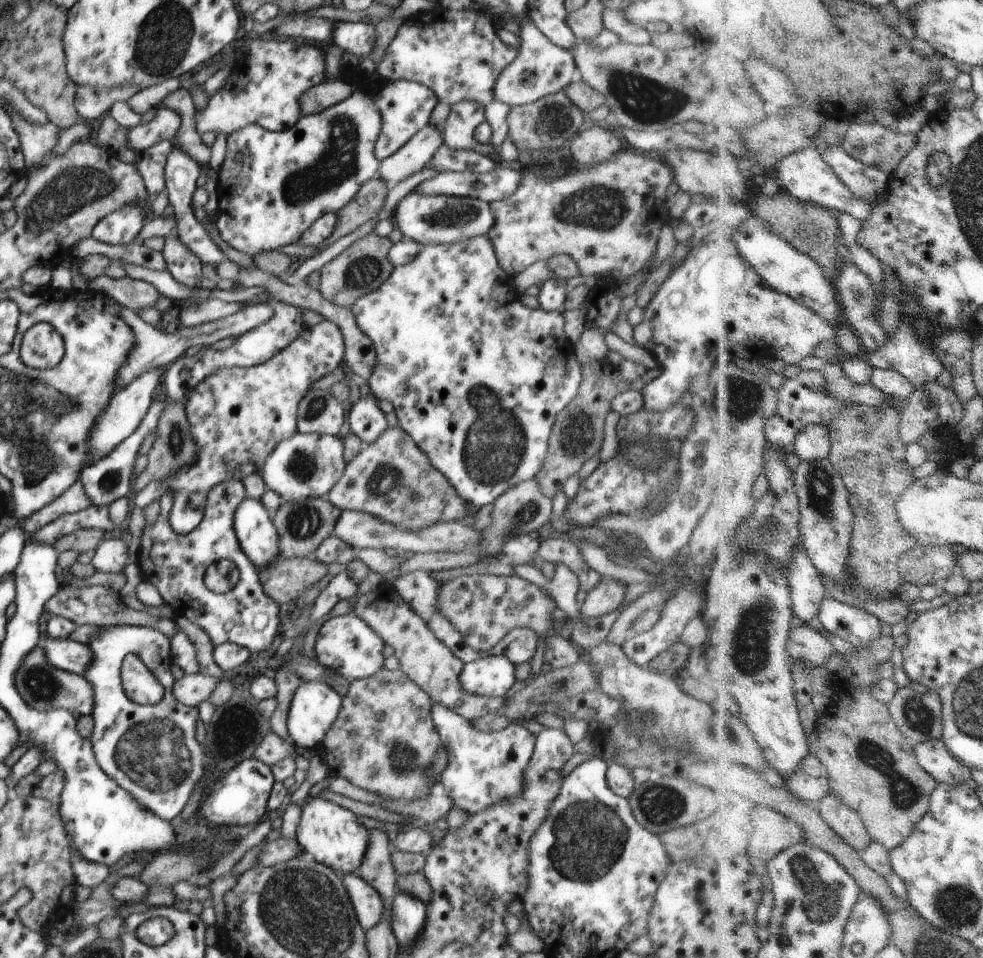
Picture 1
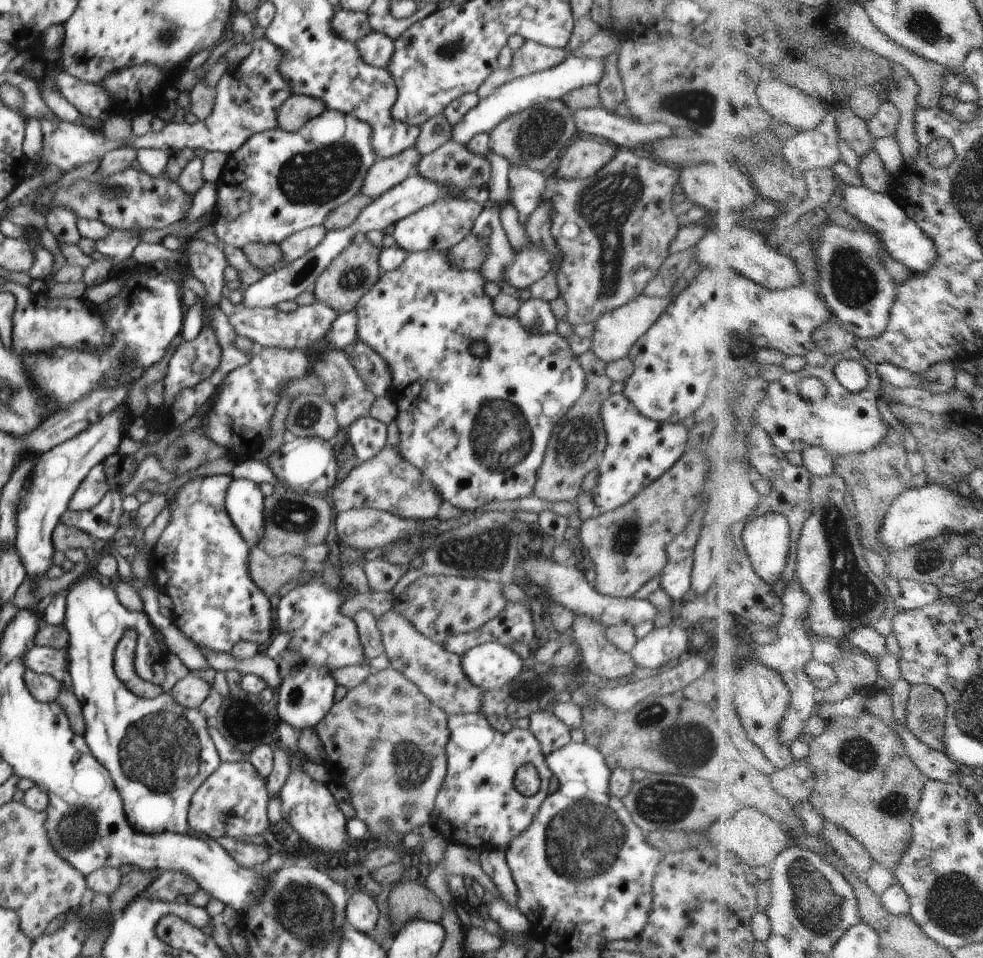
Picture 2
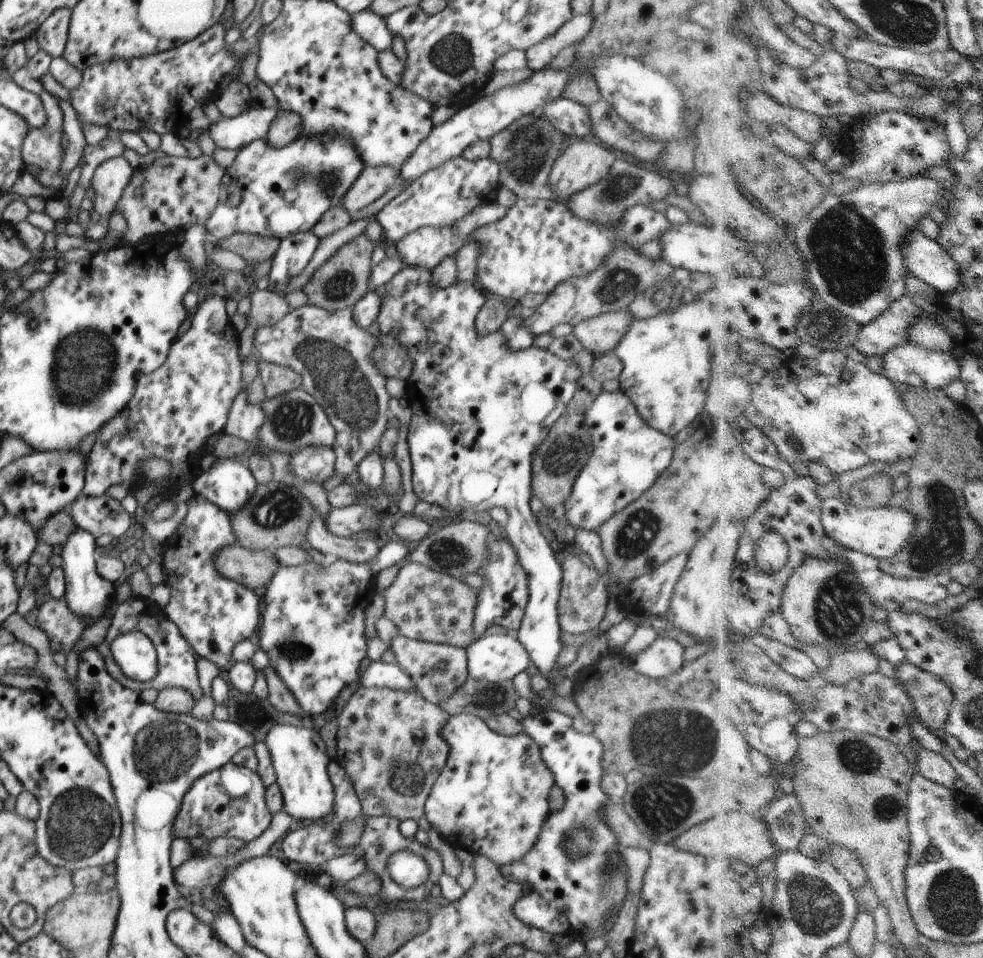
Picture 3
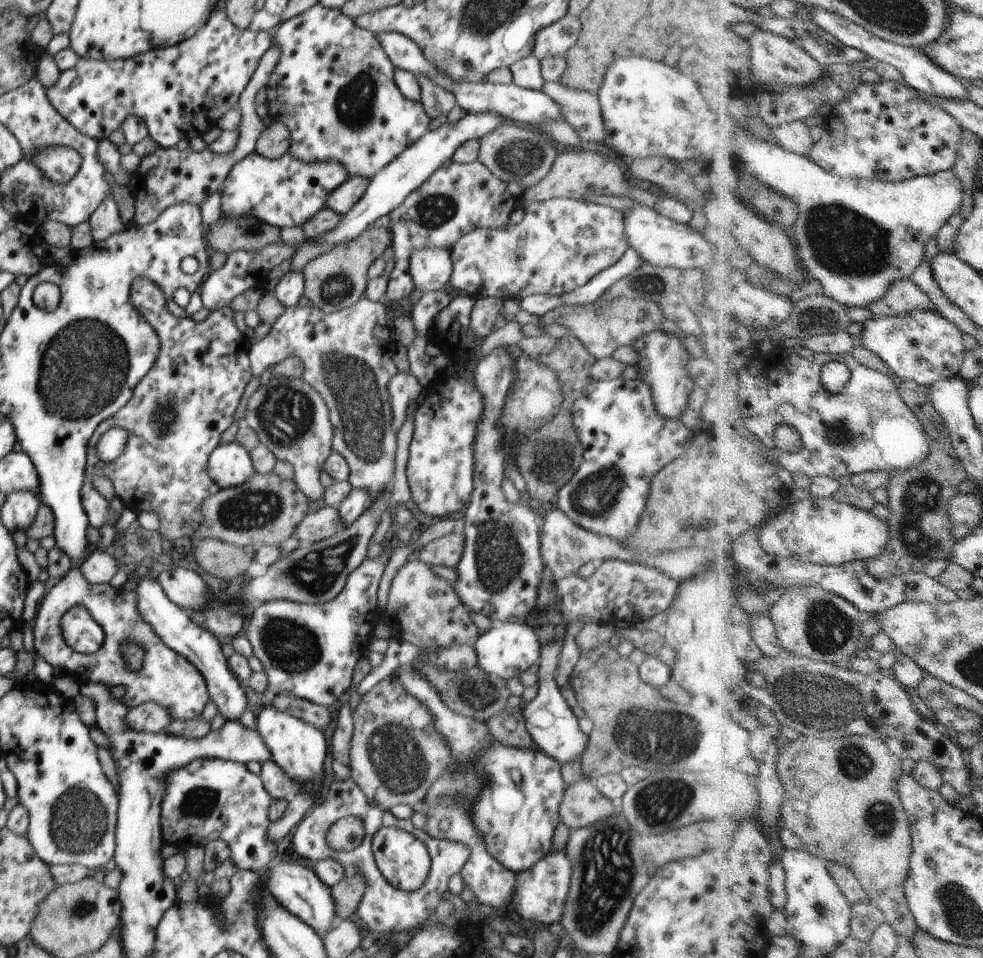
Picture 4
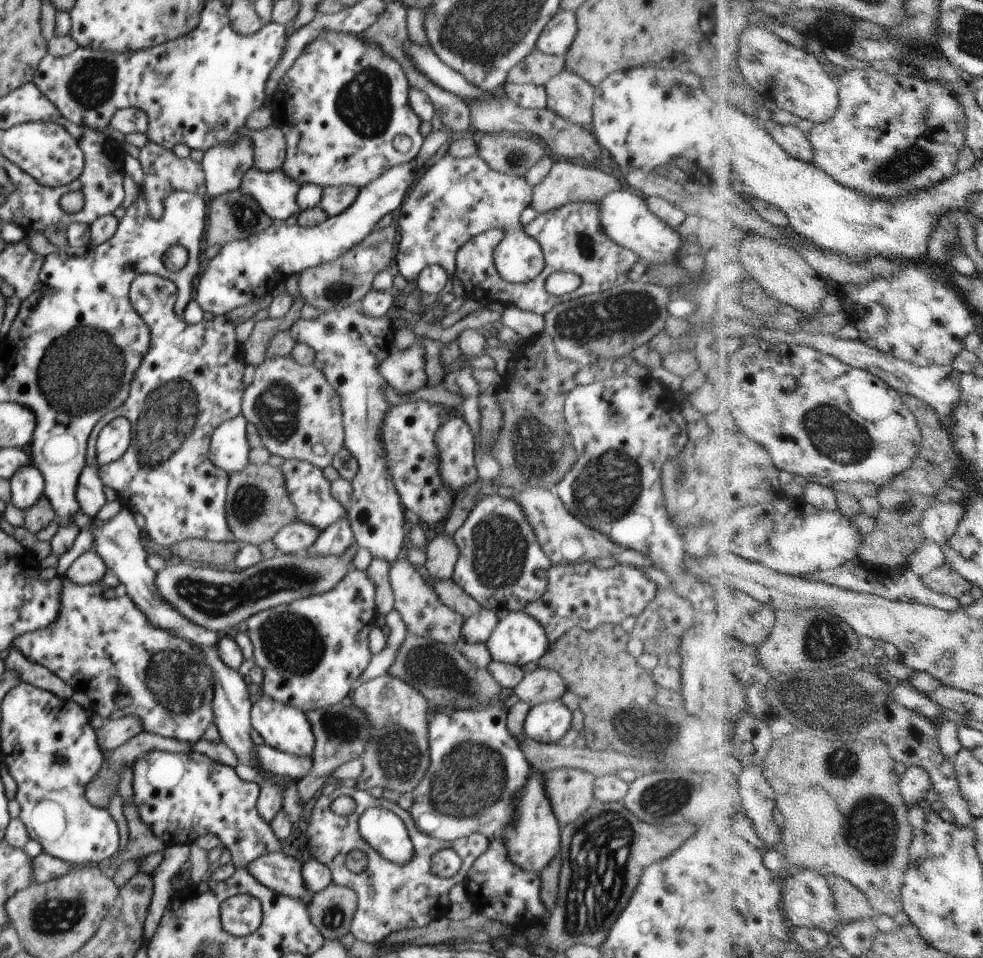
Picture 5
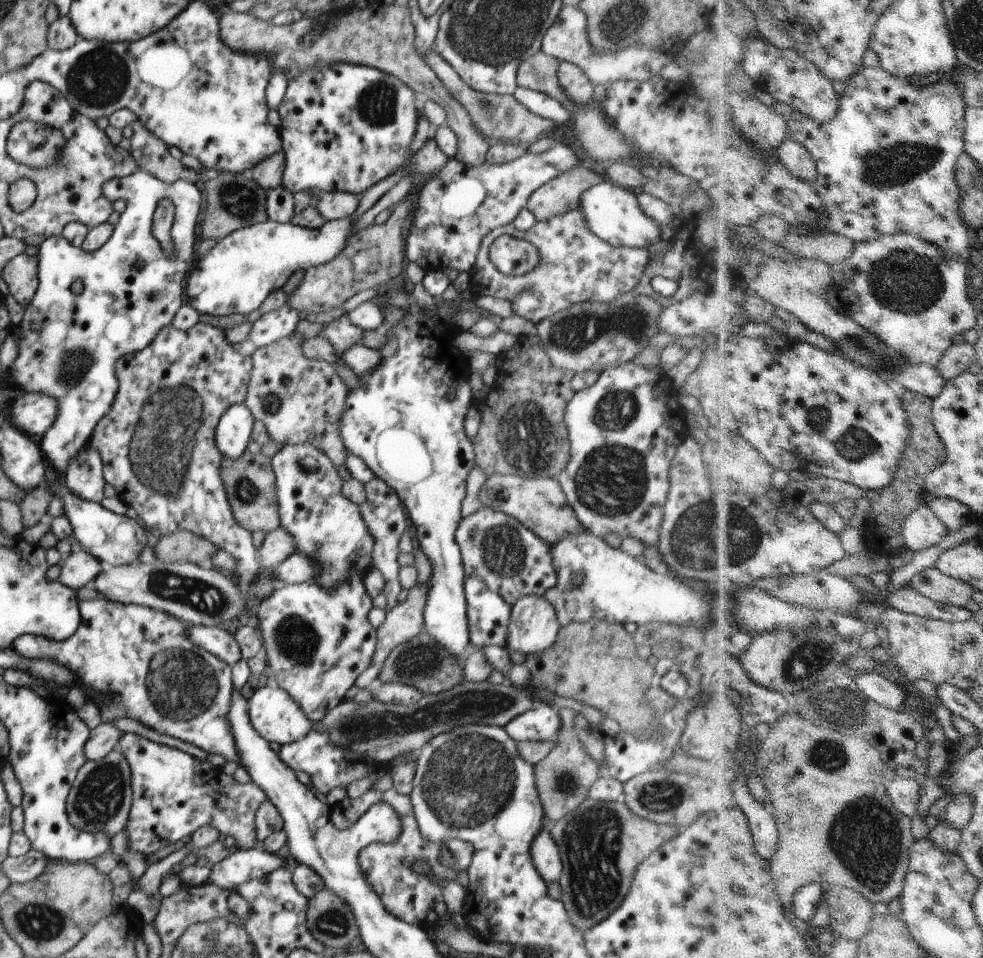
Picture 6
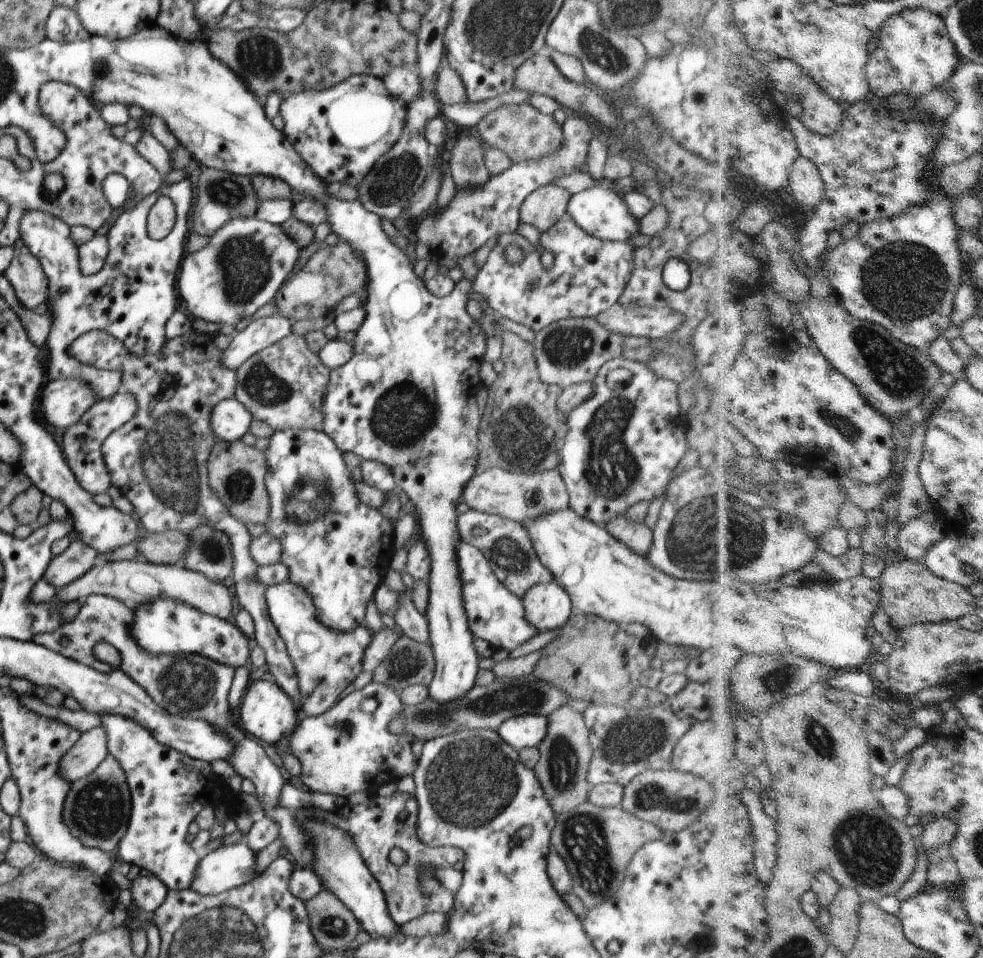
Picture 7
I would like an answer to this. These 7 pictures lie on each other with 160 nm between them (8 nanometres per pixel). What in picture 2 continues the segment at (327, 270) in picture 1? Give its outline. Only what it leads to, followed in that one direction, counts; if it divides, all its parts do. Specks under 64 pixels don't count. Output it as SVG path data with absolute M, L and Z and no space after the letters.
M369 240L361 244L350 243L336 258L332 259L328 268L320 273L313 288L316 300L327 304L339 314L354 310L360 298L382 275L379 265L380 252L381 250Z

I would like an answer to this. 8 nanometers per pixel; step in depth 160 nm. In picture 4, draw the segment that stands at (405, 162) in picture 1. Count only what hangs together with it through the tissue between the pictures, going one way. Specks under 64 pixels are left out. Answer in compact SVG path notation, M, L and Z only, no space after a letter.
M351 176L338 188L328 194L326 207L342 216L352 209L352 206L362 198L369 180L360 176Z

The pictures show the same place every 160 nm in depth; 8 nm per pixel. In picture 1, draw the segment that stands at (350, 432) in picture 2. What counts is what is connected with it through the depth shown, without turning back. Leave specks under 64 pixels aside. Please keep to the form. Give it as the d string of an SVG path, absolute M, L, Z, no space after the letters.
M372 396L356 402L348 414L345 430L356 433L364 444L373 443L388 428L386 413Z

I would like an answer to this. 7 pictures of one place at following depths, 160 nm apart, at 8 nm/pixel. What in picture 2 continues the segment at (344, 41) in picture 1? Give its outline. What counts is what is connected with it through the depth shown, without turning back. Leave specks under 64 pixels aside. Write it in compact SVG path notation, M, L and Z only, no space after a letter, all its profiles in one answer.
M372 30L354 44L361 57L375 67L385 68L395 51L393 40L380 31Z

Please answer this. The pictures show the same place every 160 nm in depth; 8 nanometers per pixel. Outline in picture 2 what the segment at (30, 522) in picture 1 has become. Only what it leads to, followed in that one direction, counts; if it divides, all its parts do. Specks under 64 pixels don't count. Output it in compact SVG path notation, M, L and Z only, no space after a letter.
M103 462L88 471L87 477L80 483L68 501L68 509L89 511L109 492Z

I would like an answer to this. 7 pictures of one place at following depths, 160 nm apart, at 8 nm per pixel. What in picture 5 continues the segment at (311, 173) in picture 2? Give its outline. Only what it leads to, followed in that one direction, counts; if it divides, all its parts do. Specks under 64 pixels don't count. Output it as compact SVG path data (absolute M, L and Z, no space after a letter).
M250 167L239 184L239 191L250 195L274 222L299 214L297 194L300 184L289 179L282 169L263 171Z

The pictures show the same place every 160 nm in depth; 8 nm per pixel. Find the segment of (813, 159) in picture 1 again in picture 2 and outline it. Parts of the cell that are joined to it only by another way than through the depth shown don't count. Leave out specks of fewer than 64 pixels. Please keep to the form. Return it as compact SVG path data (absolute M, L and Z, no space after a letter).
M840 181L835 192L841 191L842 199L847 203L847 212L860 220L862 224L875 229L886 244L888 252L910 270L926 272L937 261L935 242L923 231L914 219L907 215L907 210L889 194L879 193L868 187L856 187Z

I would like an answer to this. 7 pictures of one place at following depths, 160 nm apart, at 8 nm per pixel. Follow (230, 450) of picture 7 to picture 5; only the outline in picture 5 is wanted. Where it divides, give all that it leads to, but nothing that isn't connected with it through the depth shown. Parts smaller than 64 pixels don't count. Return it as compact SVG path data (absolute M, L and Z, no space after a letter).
M249 462L244 470L229 474L225 512L235 540L246 545L273 540L280 529L297 520L297 510L287 491L283 472L270 463L257 465Z

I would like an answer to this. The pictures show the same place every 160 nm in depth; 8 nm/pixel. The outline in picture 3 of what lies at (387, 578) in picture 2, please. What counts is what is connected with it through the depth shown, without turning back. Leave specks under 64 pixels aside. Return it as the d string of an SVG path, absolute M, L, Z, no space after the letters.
M312 506L314 516L308 528L307 542L312 548L320 551L328 559L346 560L347 562L372 562L378 554L376 542L366 534L348 536L347 540L340 540L338 536L330 534L323 525L320 512Z

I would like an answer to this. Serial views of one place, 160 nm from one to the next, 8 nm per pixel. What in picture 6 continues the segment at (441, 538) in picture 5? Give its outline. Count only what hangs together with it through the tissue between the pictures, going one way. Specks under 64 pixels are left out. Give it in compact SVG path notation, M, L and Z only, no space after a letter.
M430 579L408 591L406 599L387 611L382 626L377 628L372 665L384 666L388 655L403 642L414 638L424 628L423 612L431 587Z

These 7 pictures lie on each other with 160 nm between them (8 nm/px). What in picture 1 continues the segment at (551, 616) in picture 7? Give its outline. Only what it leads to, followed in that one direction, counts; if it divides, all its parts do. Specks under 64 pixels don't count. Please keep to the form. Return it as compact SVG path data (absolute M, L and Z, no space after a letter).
M479 654L475 661L463 665L459 683L476 696L506 698L517 687L516 670L508 657Z

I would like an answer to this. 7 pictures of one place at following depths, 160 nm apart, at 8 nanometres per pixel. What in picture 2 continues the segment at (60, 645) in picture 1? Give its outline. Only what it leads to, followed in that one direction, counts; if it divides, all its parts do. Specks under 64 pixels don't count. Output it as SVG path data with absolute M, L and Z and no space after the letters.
M34 645L23 656L26 670L46 673L56 677L64 685L70 685L71 676L67 669L67 647L53 648Z

